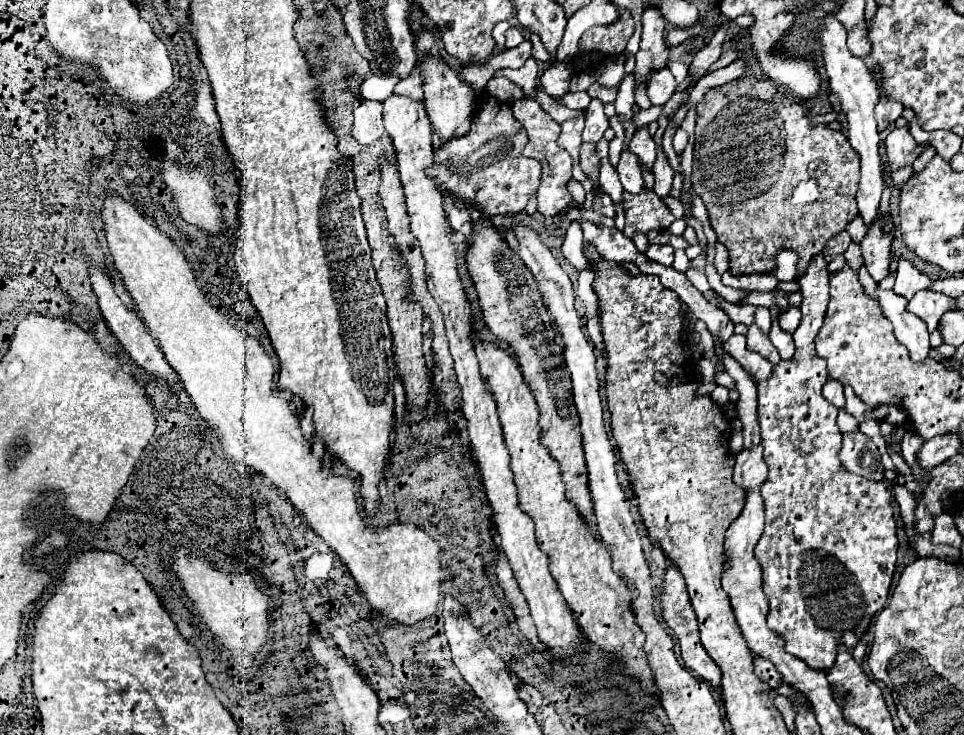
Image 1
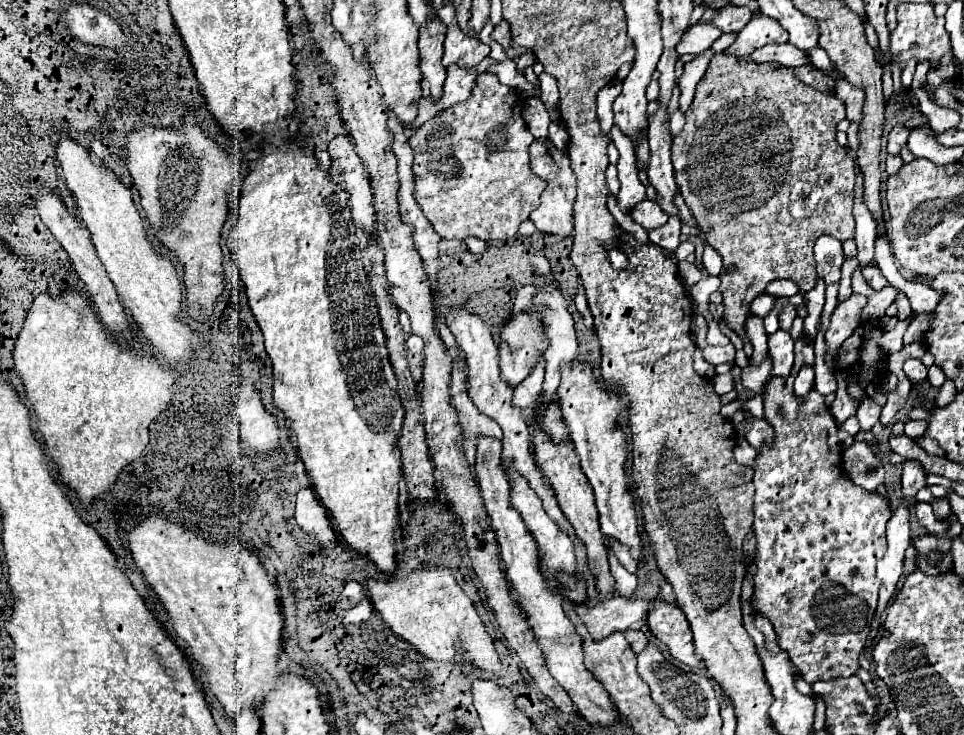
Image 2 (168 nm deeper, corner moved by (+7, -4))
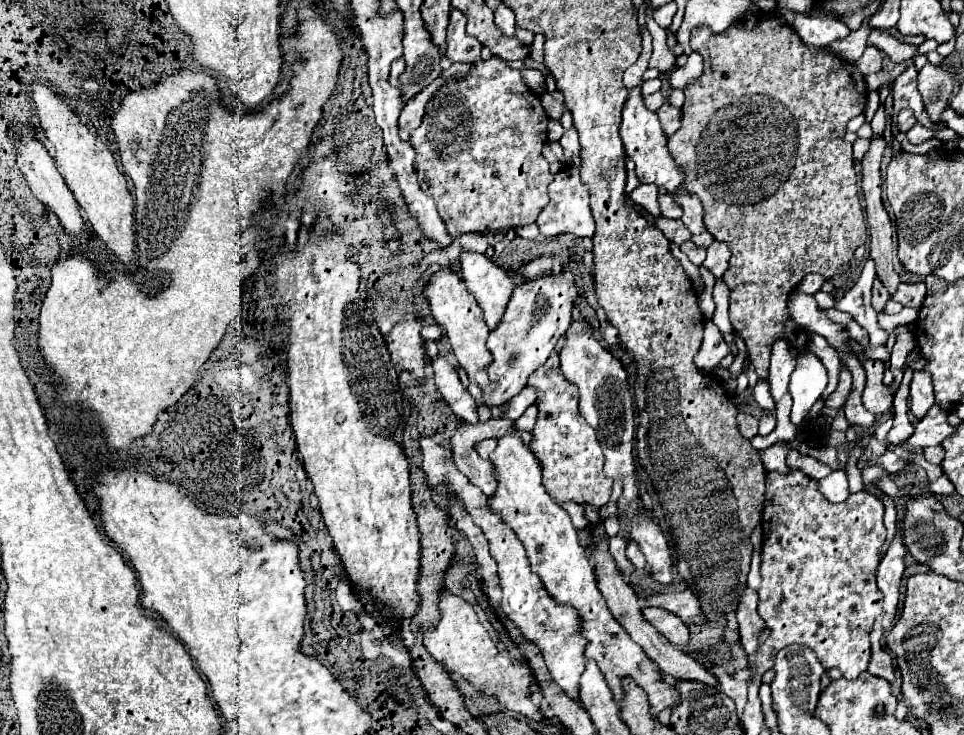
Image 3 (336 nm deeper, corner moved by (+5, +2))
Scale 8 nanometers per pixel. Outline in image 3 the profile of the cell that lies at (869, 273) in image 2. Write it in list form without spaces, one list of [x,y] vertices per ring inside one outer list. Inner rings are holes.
[[[876,278],[876,280],[874,280],[874,288],[872,288],[872,306],[874,306],[874,310],[876,310],[876,312],[882,312],[884,306],[886,306],[886,302],[888,302],[888,298],[890,298],[888,290],[886,290],[884,284]]]

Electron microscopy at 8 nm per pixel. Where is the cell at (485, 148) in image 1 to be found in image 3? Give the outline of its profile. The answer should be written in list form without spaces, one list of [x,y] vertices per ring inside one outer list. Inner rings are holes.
[[[502,58],[476,60],[464,80],[446,80],[426,104],[422,124],[410,134],[410,144],[416,150],[420,186],[436,200],[438,214],[446,222],[452,238],[468,232],[492,234],[536,222],[548,204],[548,184],[552,182],[550,166],[542,156],[544,142],[548,142],[546,132],[548,116],[540,98],[526,86],[520,70],[510,68]]]

